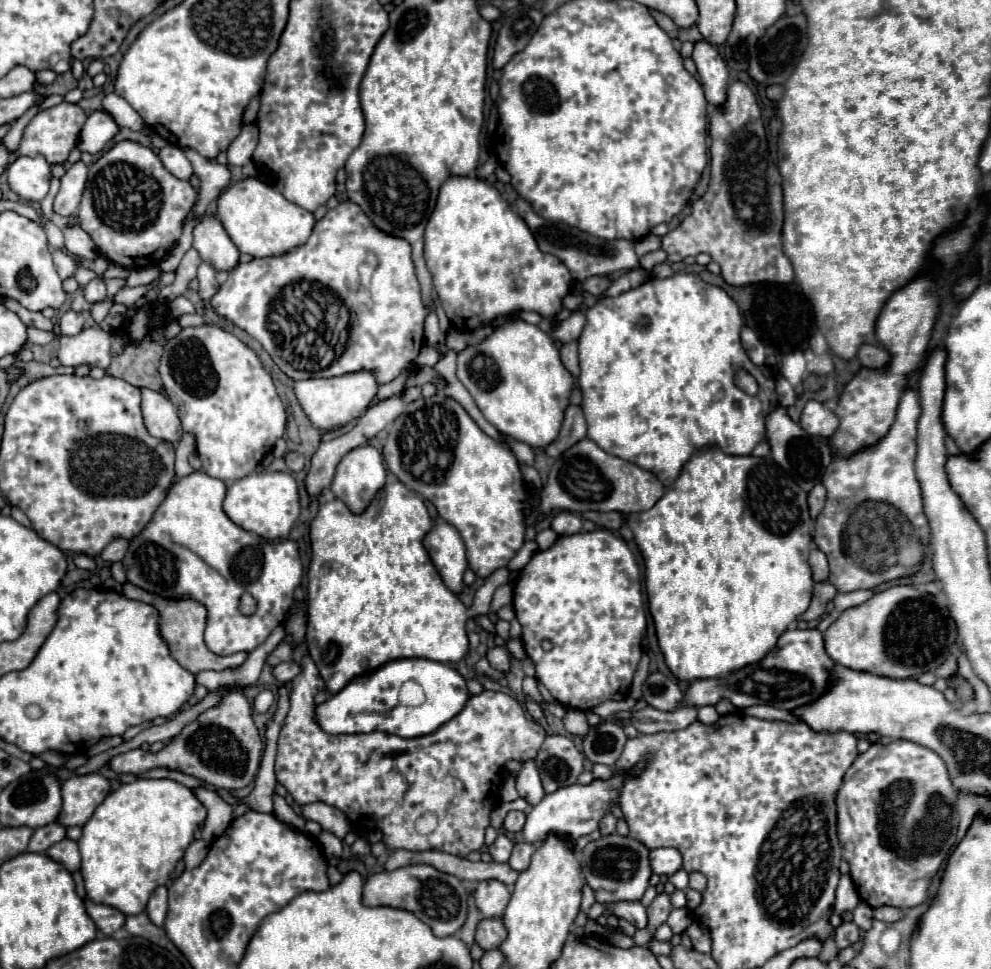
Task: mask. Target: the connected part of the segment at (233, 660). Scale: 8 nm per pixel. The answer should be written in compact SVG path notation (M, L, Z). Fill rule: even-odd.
M125 582L123 584L123 594L133 598L133 600L141 600L145 604L153 604L159 614L161 614L161 634L165 638L165 642L169 644L175 660L187 668L189 672L203 672L203 670L225 670L225 668L231 668L231 666L239 666L245 662L247 654L241 652L241 654L231 654L231 656L219 656L215 652L211 652L207 646L205 646L205 640L203 640L203 634L205 634L205 626L207 626L207 610L201 602L193 600L193 598L179 598L179 600L171 600L171 598L161 598L157 594L151 594L131 582Z

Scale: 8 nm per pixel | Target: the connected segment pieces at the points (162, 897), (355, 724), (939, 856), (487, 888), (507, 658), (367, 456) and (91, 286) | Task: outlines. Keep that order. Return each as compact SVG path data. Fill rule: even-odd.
M159 886L159 888L151 894L145 912L147 912L149 920L151 920L155 926L163 926L163 920L165 920L165 914L167 914L167 890L165 890L165 886Z
M403 658L391 660L379 666L375 672L353 678L343 690L333 694L327 702L317 706L317 720L321 728L329 734L359 734L359 732L389 732L401 738L415 738L435 732L441 724L451 720L469 698L467 684L449 664L423 660L423 658ZM415 680L425 690L427 700L415 708L401 708L397 704L397 692L403 682Z
M895 740L887 746L877 742L877 744L871 744L871 748L865 754L857 756L857 760L851 764L849 772L843 776L841 792L837 792L837 834L841 836L843 858L851 866L851 880L855 882L857 894L863 902L867 902L869 906L887 904L887 906L895 906L895 908L911 908L911 906L917 906L917 904L927 900L927 888L929 888L931 878L937 874L937 870L947 860L947 856L951 854L951 850L955 846L955 834L957 834L957 824L959 824L955 802L957 802L957 790L953 788L953 784L949 780L945 762L941 760L941 756L937 752L933 752L925 746L919 746L919 744L909 742L909 740Z
M487 880L487 882L479 882L479 886L475 888L475 904L477 908L487 916L501 916L509 904L509 890L505 884L501 884L499 880Z
M493 648L487 652L487 660L489 664L495 668L495 670L501 670L501 672L509 672L511 670L511 654L505 650L505 648Z
M361 446L347 452L337 464L331 484L333 494L343 500L351 512L363 512L369 500L385 484L383 456L373 446Z
M93 278L83 288L83 294L85 294L85 300L89 300L89 302L101 302L107 296L107 286L105 286L105 282L101 278Z

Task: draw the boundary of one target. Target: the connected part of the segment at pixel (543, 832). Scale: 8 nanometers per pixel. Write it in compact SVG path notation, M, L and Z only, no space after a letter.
M637 762L633 768L627 770L615 770L611 778L607 780L593 780L591 784L571 784L565 788L559 788L553 794L545 794L545 798L531 808L527 814L527 822L523 828L523 838L527 842L543 842L549 832L553 834L565 834L571 840L577 840L579 836L591 834L593 830L599 828L599 822L605 814L611 812L611 806L619 804L619 794L627 778L639 776L647 768L647 762Z

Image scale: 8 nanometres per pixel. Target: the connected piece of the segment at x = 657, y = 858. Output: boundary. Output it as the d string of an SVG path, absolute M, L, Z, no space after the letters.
M657 848L649 852L651 870L659 876L671 876L673 872L681 870L681 854L675 848Z

